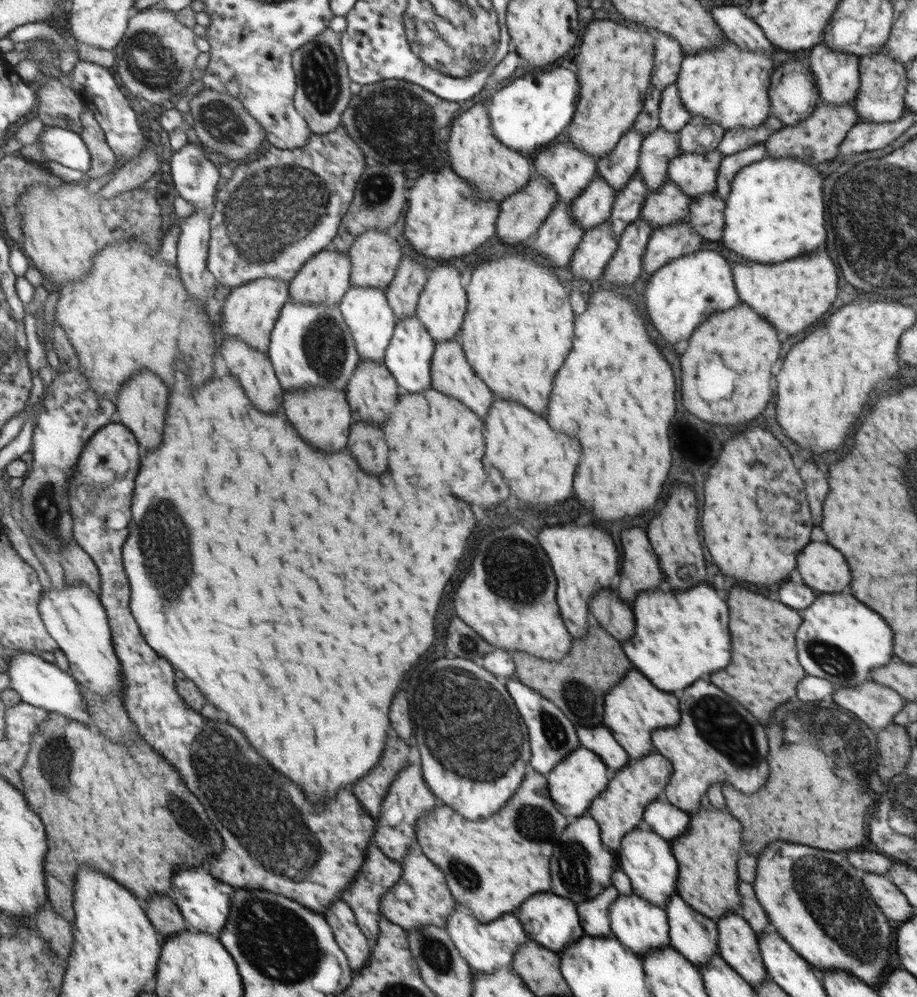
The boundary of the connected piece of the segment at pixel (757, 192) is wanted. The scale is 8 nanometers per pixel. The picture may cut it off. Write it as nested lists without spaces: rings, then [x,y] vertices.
[[[766,156],[758,162],[745,166],[736,173],[731,184],[731,193],[726,199],[725,227],[720,246],[726,247],[737,256],[742,255],[749,261],[776,264],[790,261],[802,254],[812,253],[826,240],[824,228],[824,196],[822,196],[822,172],[816,165],[809,165],[794,157],[774,158]]]

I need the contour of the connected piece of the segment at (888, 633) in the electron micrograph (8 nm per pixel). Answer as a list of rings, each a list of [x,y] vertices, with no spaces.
[[[820,593],[804,610],[804,630],[800,630],[800,662],[810,676],[824,678],[838,687],[855,687],[868,681],[868,672],[890,664],[895,656],[894,635],[883,616],[858,602],[850,594]]]

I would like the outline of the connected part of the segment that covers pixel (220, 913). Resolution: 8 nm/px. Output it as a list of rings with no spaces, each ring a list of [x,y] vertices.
[[[205,866],[186,868],[176,874],[176,890],[169,895],[177,902],[191,928],[222,937],[232,912],[233,896],[237,888],[216,878]]]

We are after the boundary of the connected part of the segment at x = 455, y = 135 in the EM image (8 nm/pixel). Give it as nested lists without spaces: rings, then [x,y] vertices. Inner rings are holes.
[[[480,102],[460,114],[460,118],[455,118],[451,128],[451,142],[448,146],[448,154],[452,157],[452,168],[462,178],[465,178],[472,187],[475,188],[477,195],[481,199],[502,202],[507,196],[518,192],[530,180],[530,162],[526,155],[519,151],[512,150],[511,147],[504,146],[503,142],[495,135],[494,128],[491,126],[491,115],[486,102]]]

